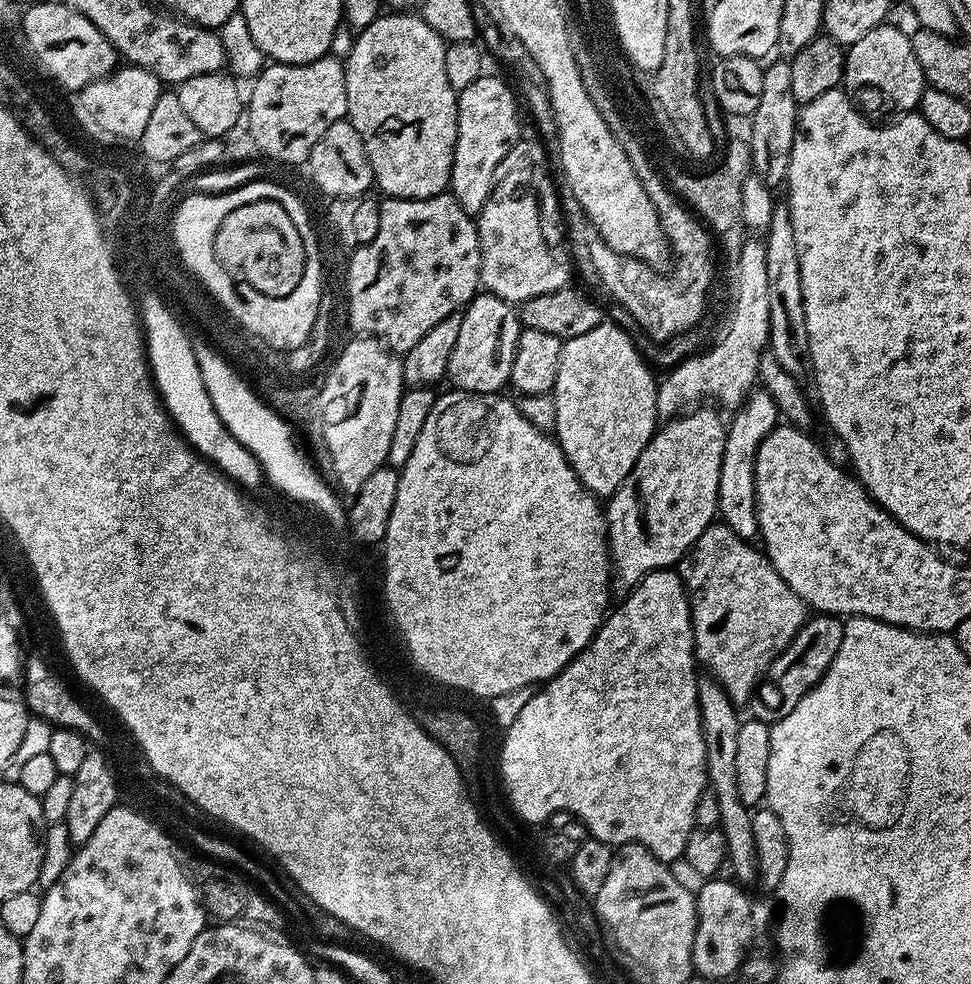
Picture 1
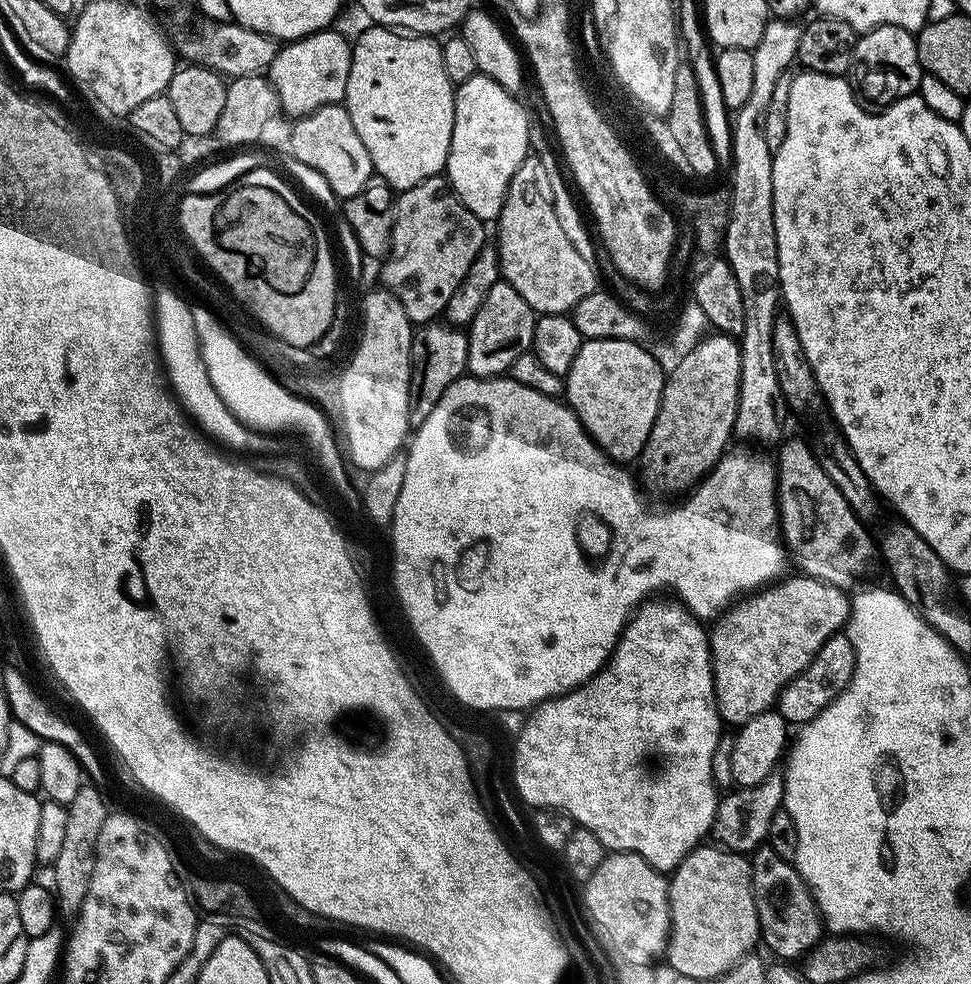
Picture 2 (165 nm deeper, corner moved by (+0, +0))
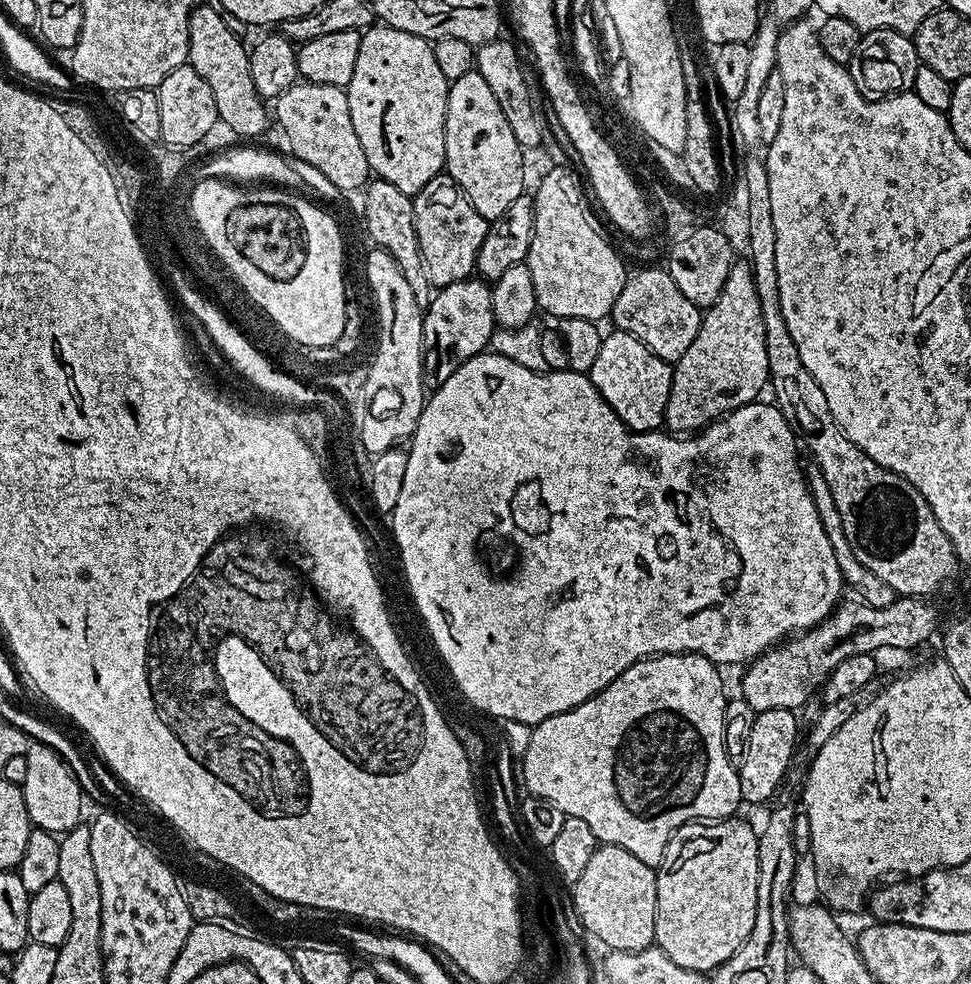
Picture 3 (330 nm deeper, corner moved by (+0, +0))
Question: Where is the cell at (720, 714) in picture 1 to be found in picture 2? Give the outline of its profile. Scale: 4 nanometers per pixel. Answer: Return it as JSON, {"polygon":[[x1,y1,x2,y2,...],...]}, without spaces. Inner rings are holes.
{"polygon":[[761,846,751,853,752,893,758,910,760,935,773,957,784,962,799,961,822,939,820,911,811,890,798,874,793,861,784,860,773,848]]}

